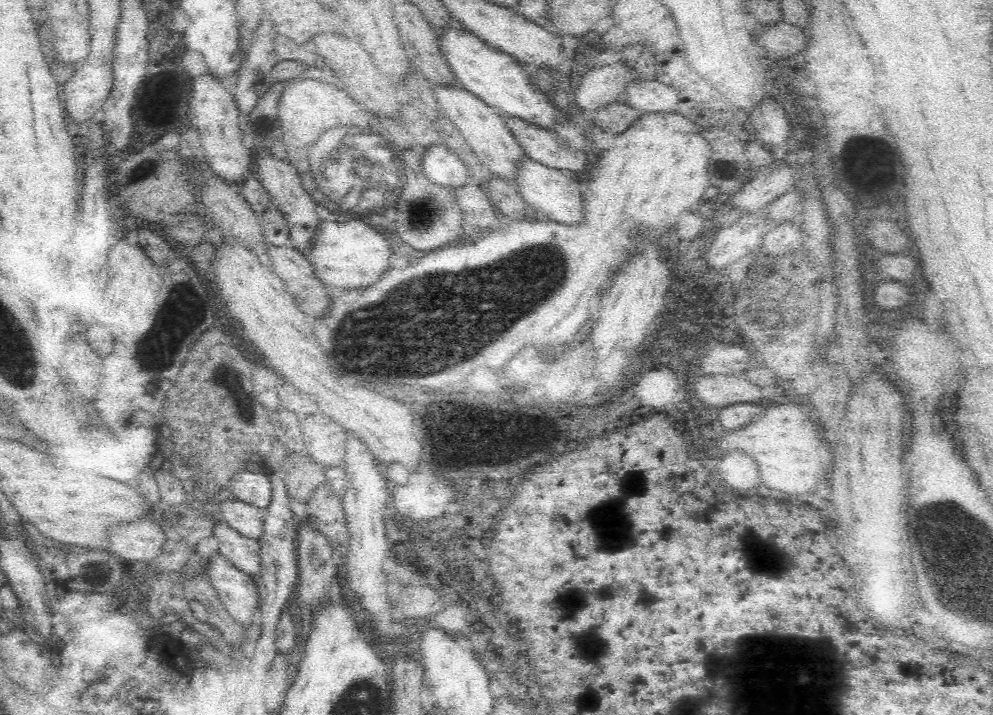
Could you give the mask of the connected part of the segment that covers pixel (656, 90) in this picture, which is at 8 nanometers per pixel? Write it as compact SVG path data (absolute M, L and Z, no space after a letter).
M656 80L632 81L624 92L623 100L638 110L642 116L652 112L674 112L678 96L668 87Z

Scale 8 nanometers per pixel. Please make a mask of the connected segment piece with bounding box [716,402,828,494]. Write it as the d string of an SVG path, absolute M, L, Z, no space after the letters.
M792 402L778 404L764 410L750 424L746 424L746 428L740 428L734 432L722 432L716 438L716 442L718 442L718 448L732 446L732 450L736 452L750 454L758 466L758 474L762 482L768 488L780 490L784 494L804 494L812 490L826 468L822 458L828 462L826 448L822 448L818 424L812 422L810 416Z

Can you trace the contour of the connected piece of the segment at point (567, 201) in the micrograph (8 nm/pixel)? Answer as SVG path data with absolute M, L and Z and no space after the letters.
M522 156L520 164L518 164L516 184L518 184L520 196L526 200L528 206L534 208L538 220L556 220L556 222L564 222L564 224L579 224L583 219L583 208L580 184L576 182L578 177L579 175L574 176L572 172L550 168L534 162L528 156Z

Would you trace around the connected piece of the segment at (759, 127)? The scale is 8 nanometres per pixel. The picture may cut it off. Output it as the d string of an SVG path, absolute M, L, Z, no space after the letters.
M770 98L762 102L762 106L755 108L750 118L758 134L756 141L760 141L764 149L772 153L773 161L784 161L791 132L790 121L784 107Z

